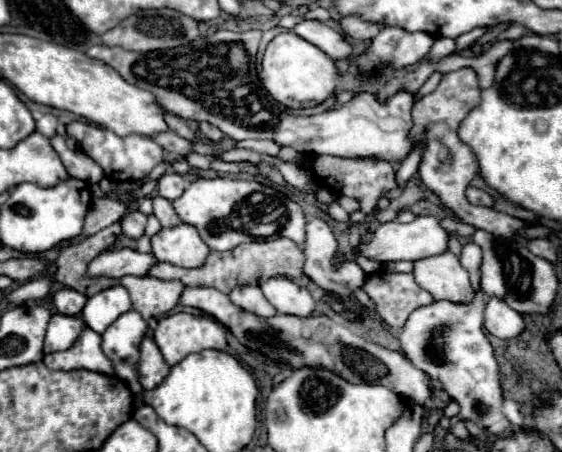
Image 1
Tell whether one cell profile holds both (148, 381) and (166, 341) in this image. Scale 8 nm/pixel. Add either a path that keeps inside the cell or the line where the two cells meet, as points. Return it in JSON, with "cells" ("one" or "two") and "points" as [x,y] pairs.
{"cells":"two","points":[[150,334],[152,338],[155,340],[157,347],[159,347],[159,351],[161,351],[161,353],[163,354],[165,361],[171,366]]}

